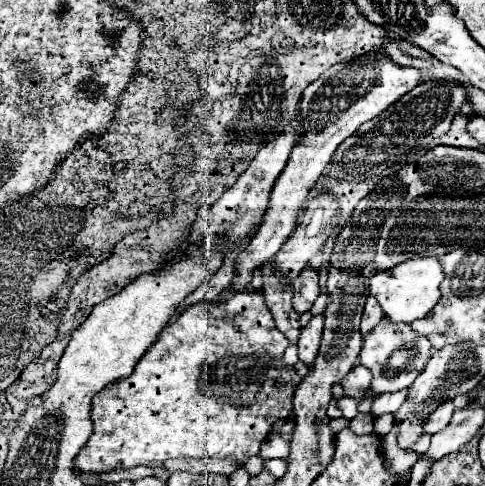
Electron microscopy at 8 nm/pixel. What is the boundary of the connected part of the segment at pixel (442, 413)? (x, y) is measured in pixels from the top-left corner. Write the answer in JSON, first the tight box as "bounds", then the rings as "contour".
{"bounds":[422,401,454,435],"contour":[[[452,401],[440,403],[440,407],[422,423],[422,433],[426,433],[426,435],[440,433],[444,427],[448,427],[452,413],[454,413],[454,403]]]}

